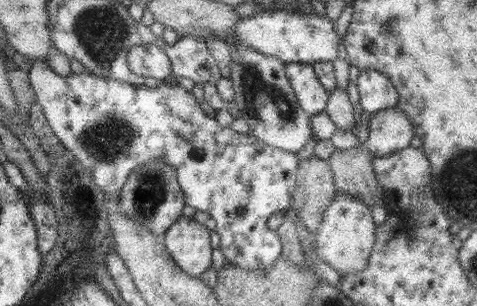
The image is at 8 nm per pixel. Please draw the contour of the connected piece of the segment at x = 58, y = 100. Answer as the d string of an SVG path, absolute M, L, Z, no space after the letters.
M158 43L140 44L134 46L129 51L129 66L134 70L134 73L153 77L157 80L163 80L164 83L160 86L150 87L147 85L132 85L130 82L118 81L114 79L106 79L105 77L98 77L90 73L89 71L83 71L80 74L69 74L65 77L54 73L47 65L46 62L35 60L32 63L29 76L31 79L32 87L35 89L36 97L43 108L45 118L47 119L49 127L53 130L53 133L60 139L62 148L66 151L70 151L78 161L80 161L80 168L86 167L91 172L92 179L96 185L98 185L106 195L111 197L111 200L120 202L120 195L123 187L128 181L128 176L136 169L139 165L151 162L152 160L164 160L168 162L174 169L177 169L179 184L182 186L186 196L186 203L199 209L200 211L208 211L211 217L216 221L216 230L219 234L221 243L219 247L226 257L227 262L239 265L241 268L252 271L262 271L266 268L272 268L276 265L277 261L283 255L283 243L280 234L277 230L270 229L269 219L278 212L285 212L293 204L293 197L297 188L298 183L298 172L299 172L299 160L296 158L295 153L287 152L283 149L278 149L273 145L268 145L265 141L254 136L252 133L240 134L231 129L230 127L222 127L218 121L210 119L206 115L206 111L196 103L196 97L190 91L186 91L184 87L180 86L173 77L174 70L172 67L171 59L169 55L158 45Z

